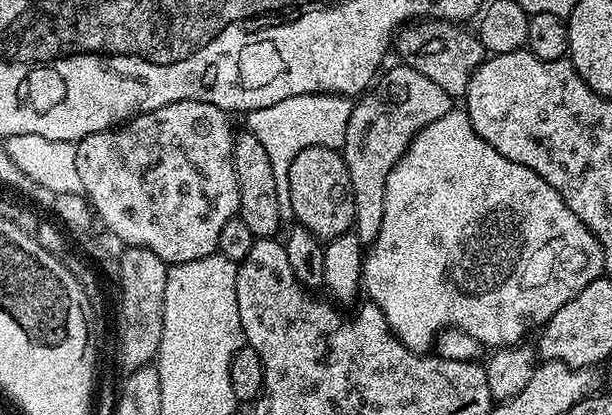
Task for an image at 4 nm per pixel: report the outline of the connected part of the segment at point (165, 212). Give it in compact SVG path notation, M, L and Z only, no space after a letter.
M177 101L165 105L161 109L147 111L144 115L136 115L126 123L113 127L109 131L98 131L75 143L78 176L84 186L84 195L92 205L92 210L104 225L121 241L124 246L147 248L156 253L164 263L175 266L185 261L200 260L212 255L218 248L220 233L225 223L238 214L240 193L237 189L237 173L233 169L235 156L236 132L231 131L232 116L217 105L209 105L205 101Z

